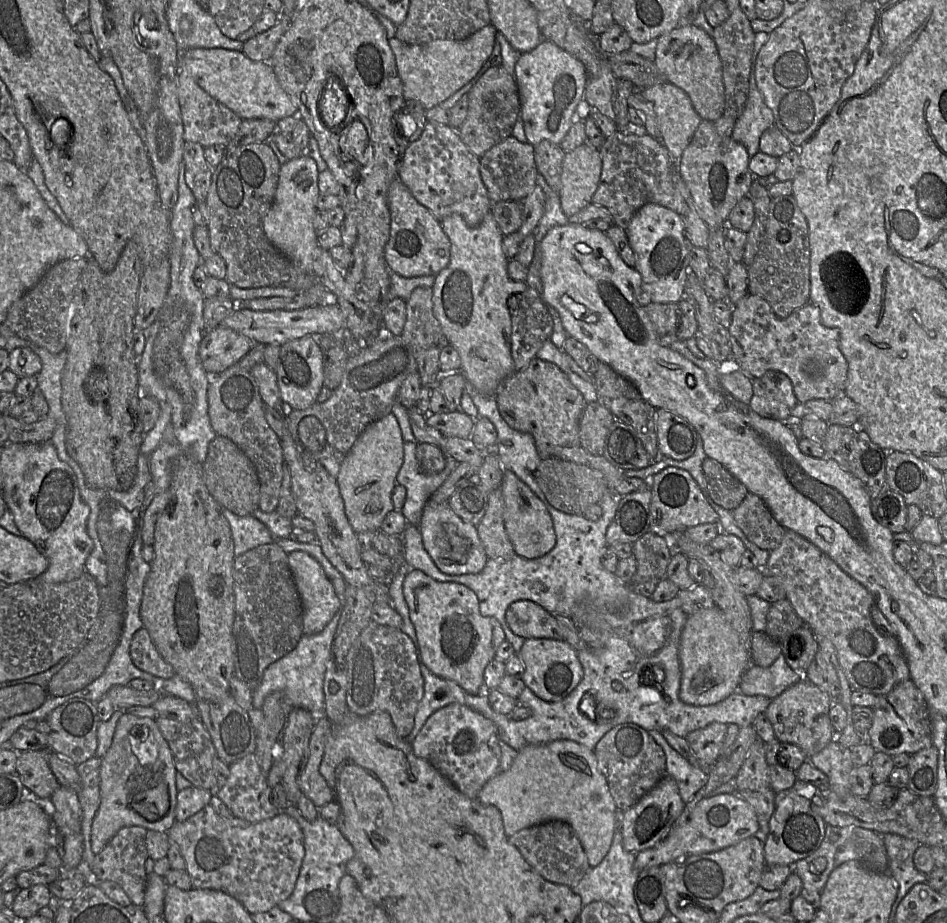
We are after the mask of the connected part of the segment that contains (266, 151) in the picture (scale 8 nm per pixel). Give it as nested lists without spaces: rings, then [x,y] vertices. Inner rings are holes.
[[[251,143],[227,150],[221,162],[213,168],[211,185],[205,203],[209,210],[209,240],[213,253],[219,254],[226,264],[225,278],[239,288],[284,287],[294,291],[306,291],[318,282],[311,275],[298,268],[289,258],[267,239],[262,221],[274,201],[281,162],[267,143]]]

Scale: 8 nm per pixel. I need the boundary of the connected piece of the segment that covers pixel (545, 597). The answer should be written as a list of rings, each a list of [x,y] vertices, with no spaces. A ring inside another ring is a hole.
[[[468,381],[466,393],[470,395],[479,415],[487,418],[497,431],[494,448],[482,450],[491,454],[497,453],[503,470],[513,471],[545,504],[553,521],[556,544],[551,551],[538,558],[527,559],[514,554],[510,558],[488,559],[485,567],[478,573],[448,575],[441,572],[424,548],[422,535],[417,526],[425,504],[445,482],[458,462],[446,455],[446,466],[440,473],[425,475],[419,469],[417,462],[416,443],[404,443],[403,464],[396,481],[406,488],[406,500],[401,512],[408,525],[401,535],[402,552],[391,559],[388,592],[393,607],[403,620],[402,631],[414,642],[424,679],[424,693],[415,714],[414,727],[404,739],[412,742],[428,717],[451,703],[465,705],[493,721],[497,726],[501,743],[506,743],[517,751],[527,745],[545,744],[562,739],[578,742],[593,750],[609,730],[623,723],[635,723],[647,731],[668,729],[683,738],[690,732],[714,722],[736,724],[739,727],[751,726],[760,713],[765,713],[772,699],[764,695],[748,696],[737,690],[724,700],[711,705],[695,706],[680,700],[679,644],[688,615],[682,610],[677,596],[665,602],[655,602],[650,597],[635,592],[630,584],[602,566],[602,557],[608,548],[606,531],[615,516],[622,495],[608,488],[599,502],[602,515],[596,521],[588,520],[583,515],[567,514],[557,510],[547,501],[537,483],[535,472],[541,458],[532,435],[517,431],[507,424],[499,412],[494,396],[479,393]],[[410,568],[421,570],[439,582],[457,582],[473,590],[479,600],[480,613],[499,621],[508,642],[513,643],[516,653],[526,639],[511,631],[505,613],[509,605],[517,600],[530,600],[552,614],[567,616],[572,615],[572,608],[576,604],[586,599],[592,600],[595,607],[599,609],[597,629],[593,630],[599,632],[602,644],[596,649],[587,648],[578,651],[578,658],[583,667],[583,678],[565,698],[548,702],[525,687],[518,697],[518,703],[529,707],[532,714],[525,720],[516,721],[509,715],[493,710],[486,691],[476,695],[470,694],[457,682],[435,675],[424,664],[420,657],[415,627],[403,595],[404,576]],[[650,667],[647,674],[648,682],[646,682],[643,675]],[[655,669],[660,672],[658,677],[652,677],[655,681],[651,681],[650,672]],[[595,703],[610,707],[614,711],[613,718],[609,721],[600,721],[590,717],[591,713],[597,711]]]

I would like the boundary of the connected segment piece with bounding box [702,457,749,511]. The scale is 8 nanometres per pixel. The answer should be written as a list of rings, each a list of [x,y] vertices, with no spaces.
[[[707,457],[702,463],[702,470],[710,498],[726,510],[736,509],[749,493],[745,485],[713,459]]]

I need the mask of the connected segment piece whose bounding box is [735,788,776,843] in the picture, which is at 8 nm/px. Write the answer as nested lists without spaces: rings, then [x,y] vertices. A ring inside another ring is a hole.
[[[771,788],[760,791],[738,789],[735,794],[753,807],[759,823],[755,837],[763,843],[769,832],[770,819],[775,812],[775,794]]]

